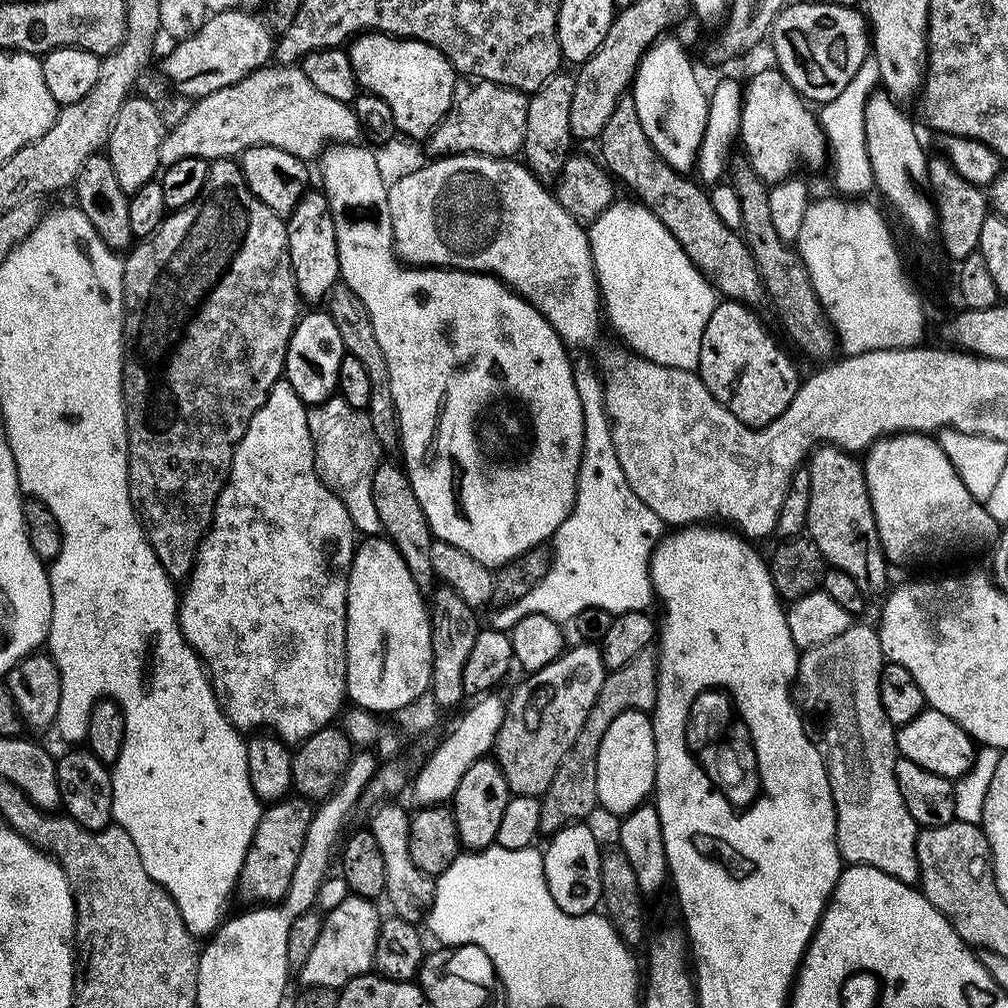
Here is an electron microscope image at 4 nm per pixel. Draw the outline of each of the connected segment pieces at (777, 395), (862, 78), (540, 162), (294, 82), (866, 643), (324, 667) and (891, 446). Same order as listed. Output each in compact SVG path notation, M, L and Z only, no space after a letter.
M725 299L717 303L710 314L710 322L706 322L706 330L702 334L702 350L698 375L730 414L751 428L765 428L774 418L778 418L794 402L794 394L800 388L802 376L796 373L796 364L780 349L780 344L768 333L768 328L755 316L753 309L737 300Z
M875 58L864 60L858 74L850 78L850 86L846 86L846 90L842 90L838 98L823 105L818 112L820 129L824 131L826 148L830 153L830 168L832 164L832 180L836 183L836 192L848 198L863 197L863 192L871 193L874 188L870 158L866 154L864 115L866 102L872 97L873 92L877 91L879 84L878 62Z
M561 70L550 77L541 88L528 96L526 110L526 138L522 149L523 163L537 178L555 177L573 151L574 137L570 130L570 102L574 102L575 75Z
M265 66L241 81L197 99L184 120L165 131L161 165L187 156L207 162L239 157L248 148L277 148L312 162L334 144L354 144L361 138L362 120L349 105L329 98L306 78L300 66Z
M860 622L853 623L842 634L818 646L820 652L820 716L824 722L822 751L827 766L827 778L835 804L836 845L840 859L847 865L866 864L877 872L890 874L904 884L915 885L920 879L920 867L916 857L918 826L902 802L902 794L896 781L895 725L886 718L881 704L880 672L885 664L881 652L879 631Z
M282 378L272 388L266 402L250 418L250 426L236 447L236 453L230 466L228 480L216 500L266 500L268 508L274 512L274 546L272 546L272 570L248 570L248 586L242 588L200 588L200 572L191 572L178 596L178 615L180 629L186 642L204 662L212 681L216 701L224 710L230 723L238 729L271 730L285 742L299 742L318 734L318 730L329 727L332 720L341 715L346 704L348 687L346 686L346 594L348 593L348 575L356 554L358 539L356 528L352 525L349 505L333 489L329 488L316 471L316 455L312 449L310 426L308 425L308 408L298 398L294 386L287 378Z
M898 432L880 437L872 443L872 447L867 449L866 455L863 457L864 477L868 483L868 493L872 499L872 509L874 510L874 518L878 526L878 538L880 545L884 551L884 556L888 560L889 565L908 564L915 556L924 556L931 548L952 548L955 544L988 544L991 545L998 536L998 523L987 512L985 505L979 500L975 500L970 494L970 490L966 490L966 486L962 482L962 478L958 478L958 474L954 470L954 466L950 462L950 458L944 453L944 448L940 445L939 439L933 438L931 435L922 432Z

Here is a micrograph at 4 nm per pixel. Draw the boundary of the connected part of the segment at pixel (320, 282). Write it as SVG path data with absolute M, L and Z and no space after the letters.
M309 190L296 203L296 209L286 217L288 225L288 249L290 266L294 270L296 289L305 305L316 306L327 301L332 289L340 280L338 242L334 234L334 218L328 205L328 197L320 190Z

